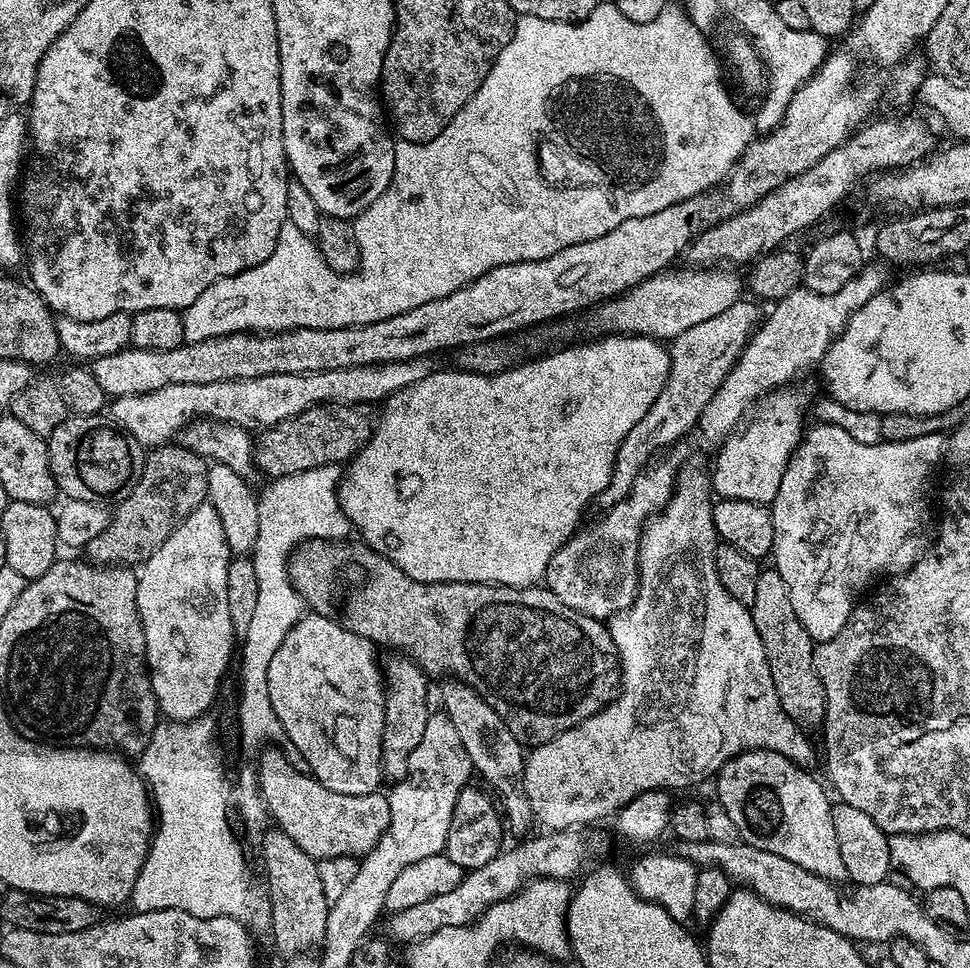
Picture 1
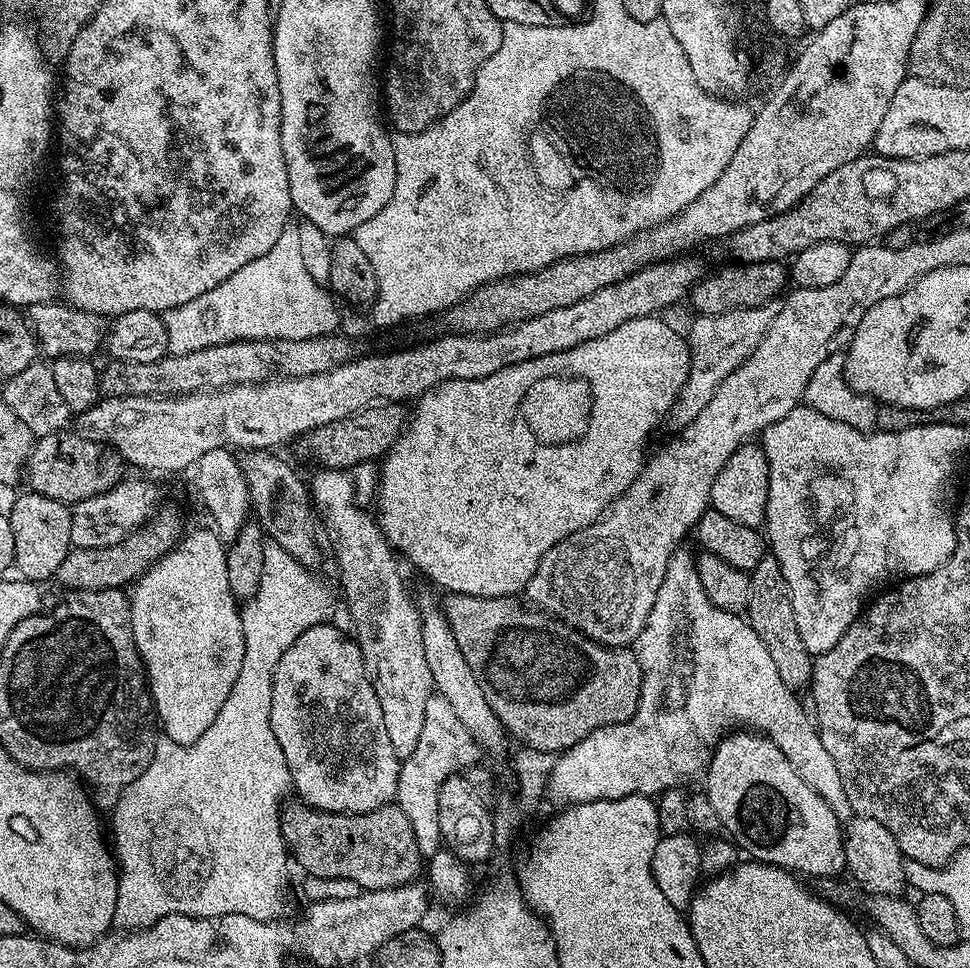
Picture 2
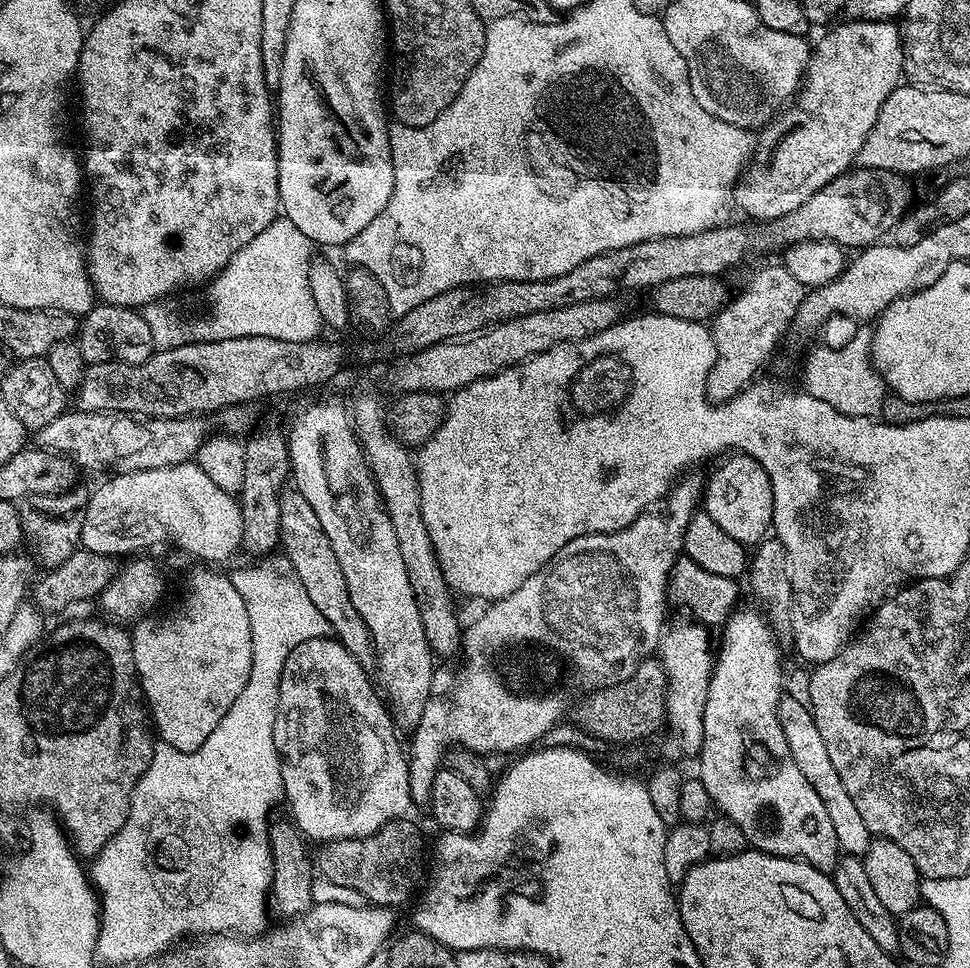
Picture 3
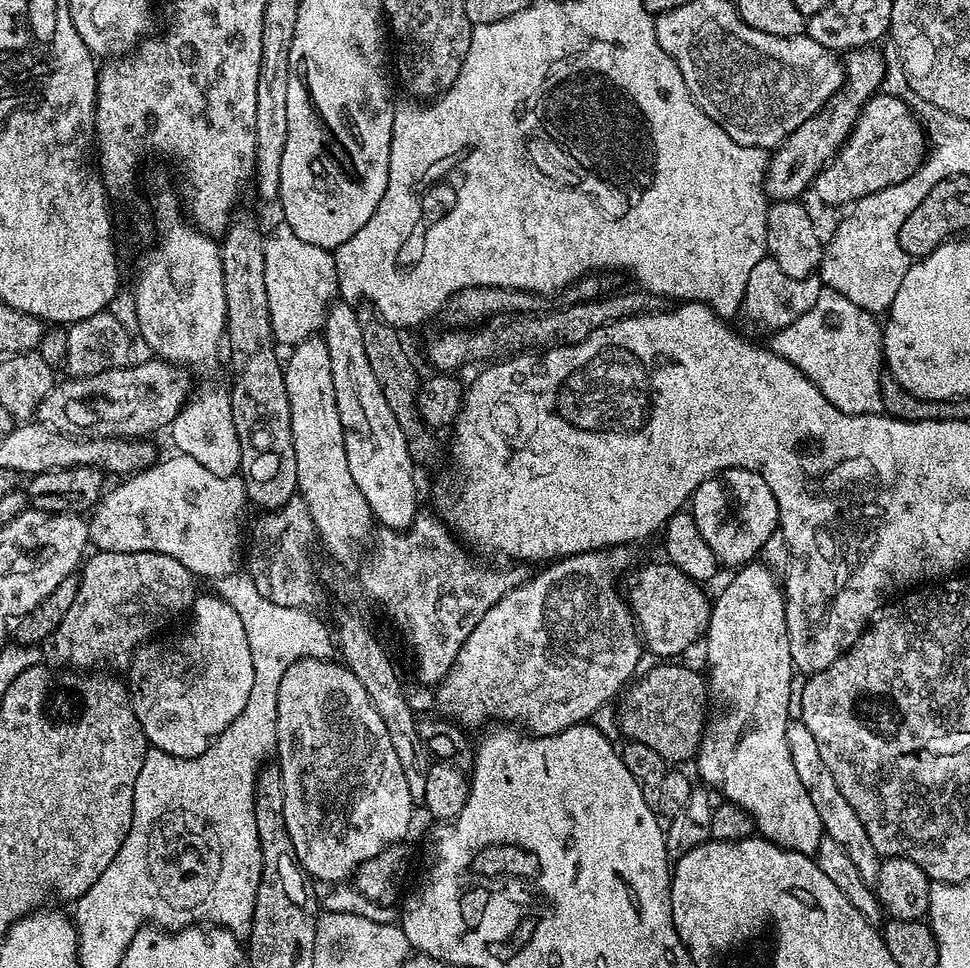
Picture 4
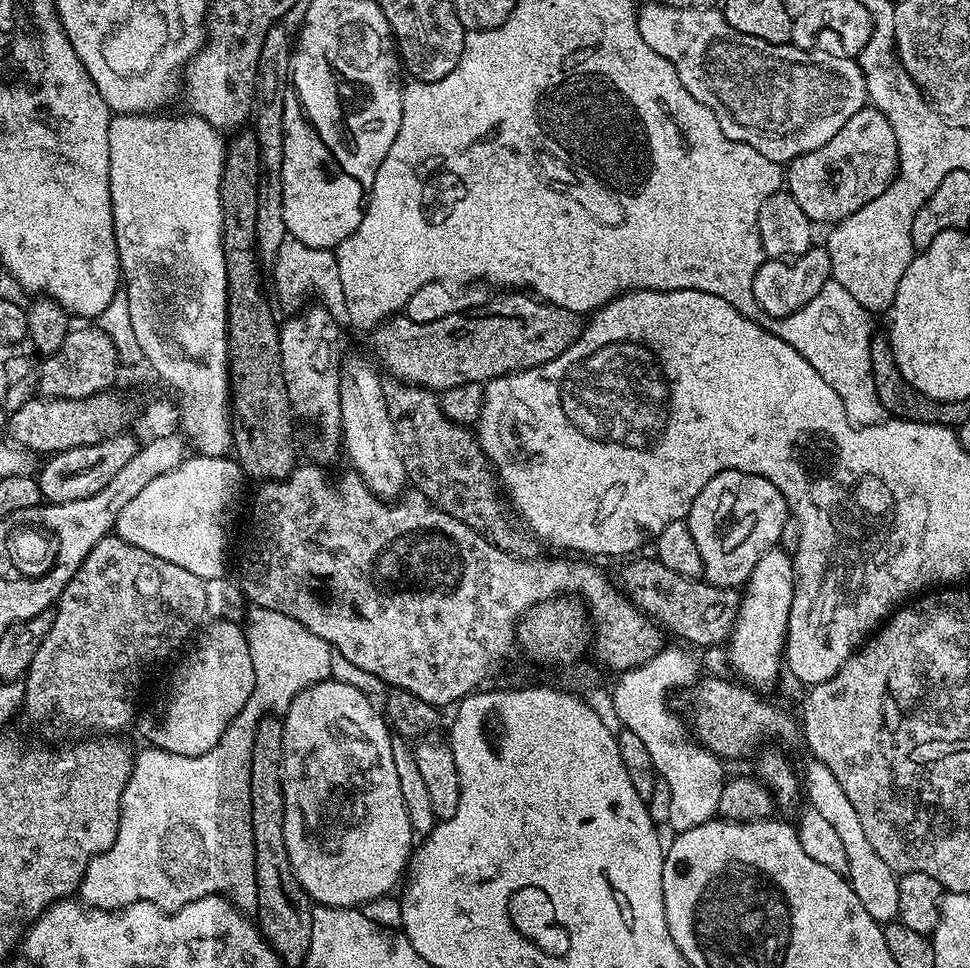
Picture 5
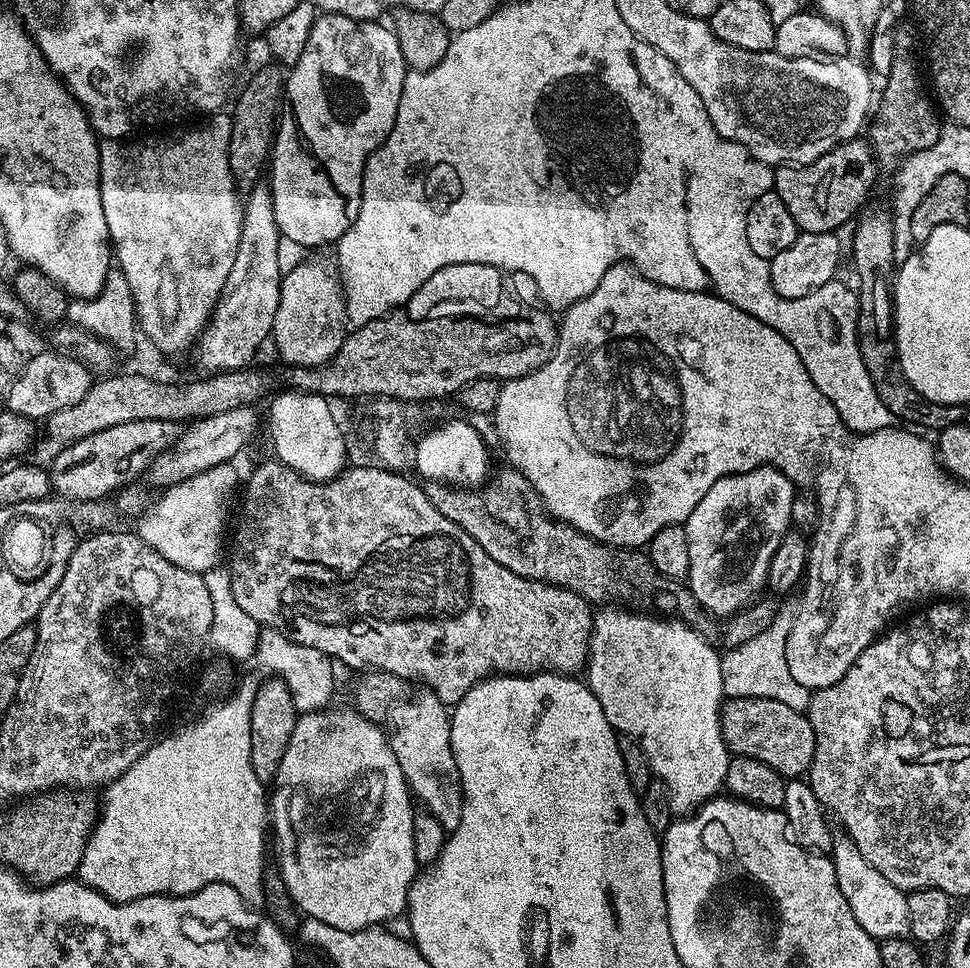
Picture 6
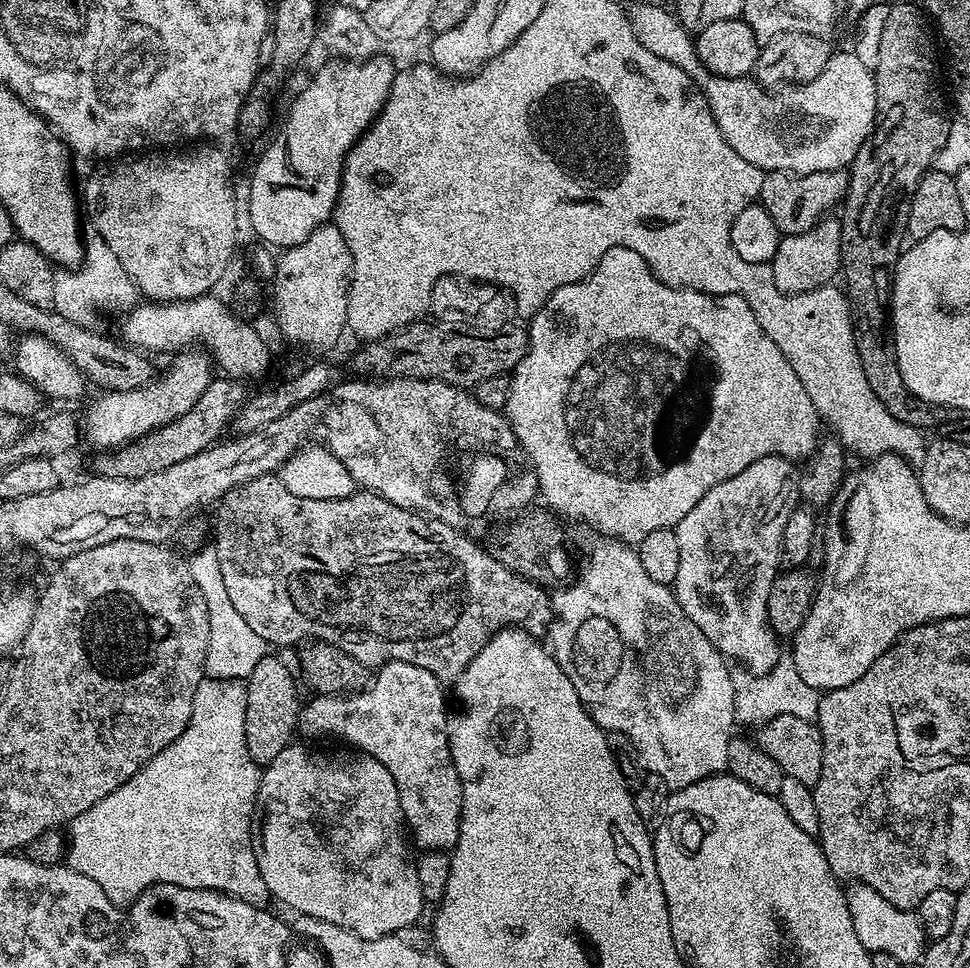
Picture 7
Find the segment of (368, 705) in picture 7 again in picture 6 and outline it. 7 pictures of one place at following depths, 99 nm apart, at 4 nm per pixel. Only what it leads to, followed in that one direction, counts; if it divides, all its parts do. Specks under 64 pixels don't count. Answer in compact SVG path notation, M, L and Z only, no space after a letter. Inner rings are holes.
M416 690L388 712L386 735L398 766L402 766L408 791L422 803L423 811L430 813L446 830L458 826L462 818L462 786L458 774L458 762L454 762L454 750L450 742L452 721L446 705L434 693Z

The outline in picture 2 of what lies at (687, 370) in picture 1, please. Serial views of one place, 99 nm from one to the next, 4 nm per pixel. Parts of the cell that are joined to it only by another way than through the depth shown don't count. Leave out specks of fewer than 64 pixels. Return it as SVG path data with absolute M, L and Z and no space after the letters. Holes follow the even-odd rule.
M773 302L753 308L732 309L717 316L695 317L696 321L686 331L688 349L692 351L692 365L666 417L666 424L672 430L686 427L694 422L694 418L698 418L698 414L702 414L702 409L710 403L710 398L714 398L718 386L722 386L722 382L726 382L726 378L730 378L730 374L734 374L734 370L738 370L738 366L742 366L750 354L754 354L758 342L762 342L766 330L770 330L770 322L774 322L779 309L780 304Z

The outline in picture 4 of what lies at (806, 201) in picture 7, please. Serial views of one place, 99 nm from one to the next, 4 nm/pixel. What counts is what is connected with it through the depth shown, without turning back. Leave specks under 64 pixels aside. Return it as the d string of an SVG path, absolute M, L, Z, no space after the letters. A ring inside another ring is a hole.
M877 94L866 103L860 110L860 117L852 128L852 133L844 140L840 151L825 164L824 169L816 176L814 181L814 193L824 204L845 204L851 206L863 196L874 194L878 190L886 190L898 182L906 182L914 170L924 163L926 155L925 131L917 116L909 108L904 100L885 94Z

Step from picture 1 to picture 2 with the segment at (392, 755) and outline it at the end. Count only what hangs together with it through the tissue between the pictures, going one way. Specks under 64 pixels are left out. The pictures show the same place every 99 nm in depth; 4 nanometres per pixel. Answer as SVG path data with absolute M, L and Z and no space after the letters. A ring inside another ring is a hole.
M320 470L320 473L310 480L310 496L319 519L320 516L324 519L324 528L328 531L328 540L332 543L336 564L340 567L340 584L344 587L348 612L352 615L353 626L356 627L354 639L364 659L366 674L372 679L378 706L382 706L382 722L386 726L386 735L390 737L390 746L394 746L394 754L403 761L410 754L414 754L414 746L418 746L422 721L426 718L426 702L434 695L430 665L426 662L426 650L422 646L420 609L413 593L408 593L408 588L400 577L400 568L396 565L397 553L385 538L384 531L373 517L371 520L356 505L356 488L348 476L351 475L344 470Z

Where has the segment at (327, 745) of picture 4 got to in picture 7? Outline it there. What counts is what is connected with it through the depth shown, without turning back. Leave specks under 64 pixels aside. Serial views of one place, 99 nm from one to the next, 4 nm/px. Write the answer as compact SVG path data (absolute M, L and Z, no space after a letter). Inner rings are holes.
M290 746L286 750L282 750L282 754L278 754L278 758L274 758L274 762L267 764L260 774L260 795L258 797L258 851L256 853L256 861L258 862L258 870L262 874L262 882L266 882L266 890L268 891L269 897L271 897L273 901L281 900L286 907L293 908L293 913L310 915L313 918L323 920L323 922L330 922L342 930L352 932L356 935L357 941L360 942L363 942L363 940L374 942L383 936L395 936L396 932L402 929L402 926L410 926L416 923L416 919L420 912L426 908L426 902L422 898L422 886L418 886L416 865L411 859L408 861L409 841L406 839L406 825L404 822L404 815L402 814L400 799L398 798L398 786L394 786L394 777L390 775L390 770L386 770L386 766L382 766L382 762L378 762L373 756L366 756L363 754L352 754L356 756L323 756L320 752L311 752L308 748L296 747L297 746Z

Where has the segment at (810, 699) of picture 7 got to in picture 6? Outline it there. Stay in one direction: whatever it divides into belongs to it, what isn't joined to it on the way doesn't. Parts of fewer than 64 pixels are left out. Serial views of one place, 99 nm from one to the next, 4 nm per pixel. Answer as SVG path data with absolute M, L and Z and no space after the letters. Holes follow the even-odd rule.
M777 611L774 622L754 638L727 649L720 657L722 686L728 698L774 698L790 706L790 710L807 713L810 689L802 682L794 682L790 666L786 666L786 638L790 638L793 613Z

